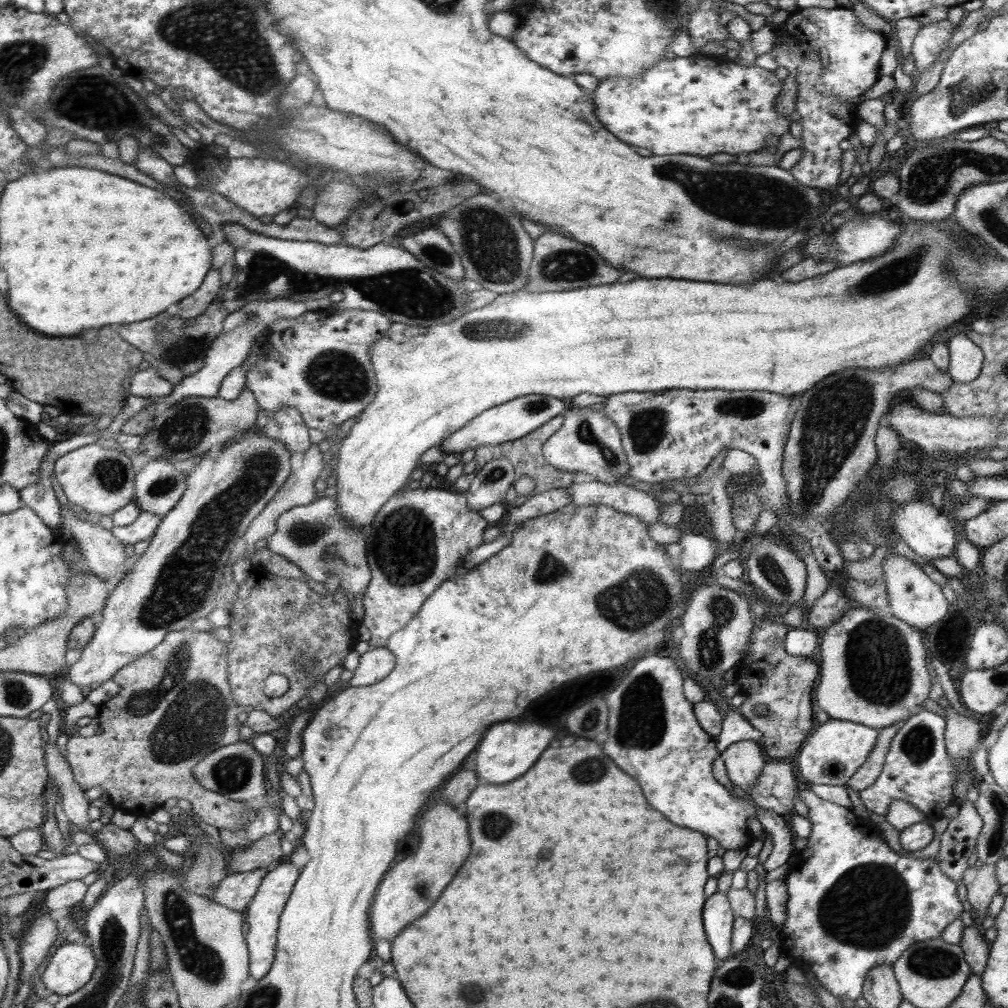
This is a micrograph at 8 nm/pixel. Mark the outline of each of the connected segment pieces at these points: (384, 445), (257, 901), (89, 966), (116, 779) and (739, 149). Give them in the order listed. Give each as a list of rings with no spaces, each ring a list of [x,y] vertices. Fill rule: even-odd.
[[[907,220],[903,233],[899,236],[899,241],[889,252],[886,251],[879,257],[867,261],[840,266],[828,274],[820,274],[820,276],[796,282],[796,284],[794,282],[778,284],[774,280],[756,280],[750,286],[736,286],[736,284],[712,284],[712,282],[676,278],[648,278],[648,280],[638,278],[638,280],[616,281],[615,283],[562,292],[528,292],[522,288],[497,295],[494,302],[482,308],[470,309],[452,322],[440,322],[427,327],[391,323],[390,329],[381,335],[376,343],[372,343],[370,348],[372,370],[374,370],[378,385],[376,397],[357,416],[358,421],[341,440],[339,453],[334,458],[333,474],[338,487],[337,495],[334,498],[339,513],[357,529],[365,532],[364,526],[373,522],[378,511],[384,506],[384,502],[388,502],[388,499],[392,498],[408,482],[410,474],[420,466],[420,457],[424,452],[428,449],[437,450],[445,438],[448,438],[455,430],[462,428],[475,416],[483,414],[494,406],[505,404],[514,398],[524,397],[528,394],[552,396],[568,402],[582,393],[607,398],[612,394],[648,393],[666,389],[763,390],[783,396],[792,396],[796,392],[805,392],[820,380],[844,369],[882,369],[889,365],[910,361],[926,344],[930,344],[932,336],[964,318],[974,305],[973,296],[951,279],[949,268],[945,265],[951,248],[964,246],[964,244],[966,242],[958,240],[954,234],[934,228],[934,226],[930,226],[930,223]]]
[[[284,859],[274,870],[268,871],[268,874],[264,876],[256,895],[252,897],[252,902],[247,907],[248,914],[246,914],[245,922],[249,924],[250,928],[245,939],[249,949],[249,975],[257,982],[264,978],[274,963],[279,918],[297,882],[300,871],[290,860]]]
[[[69,943],[60,945],[42,974],[48,993],[62,996],[80,990],[96,970],[96,955],[88,945]]]
[[[190,629],[171,630],[162,639],[162,642],[156,648],[149,650],[142,657],[137,658],[129,665],[123,666],[114,676],[111,678],[116,684],[119,684],[120,690],[116,697],[112,697],[110,700],[103,702],[99,707],[99,726],[102,732],[100,734],[94,734],[93,736],[80,738],[80,736],[74,736],[68,739],[65,754],[65,759],[73,770],[73,777],[75,781],[80,785],[83,791],[94,786],[100,786],[104,789],[104,798],[107,799],[116,808],[129,813],[130,815],[149,815],[154,813],[159,807],[162,807],[166,800],[170,798],[184,798],[192,804],[192,811],[196,813],[198,817],[206,823],[206,825],[212,825],[220,831],[234,831],[234,829],[242,829],[245,825],[256,817],[258,810],[256,808],[248,806],[246,801],[233,801],[225,796],[219,795],[216,792],[212,792],[207,788],[204,788],[195,778],[192,769],[195,768],[196,763],[200,762],[201,758],[204,758],[209,752],[220,748],[221,746],[230,745],[234,742],[240,741],[238,735],[241,726],[238,721],[238,713],[241,708],[236,704],[233,699],[233,694],[227,679],[228,657],[229,648],[226,643],[219,641],[214,637],[210,631],[194,631]]]
[[[694,53],[689,57],[665,58],[637,78],[600,78],[592,98],[596,116],[608,132],[626,144],[648,148],[654,155],[738,155],[757,150],[773,151],[780,137],[789,130],[792,118],[783,117],[775,107],[782,85],[775,71],[755,64],[744,67],[734,61],[716,62],[710,56]]]

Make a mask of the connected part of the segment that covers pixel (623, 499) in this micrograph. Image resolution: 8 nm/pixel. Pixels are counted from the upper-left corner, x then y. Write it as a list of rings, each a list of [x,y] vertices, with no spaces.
[[[604,481],[571,484],[567,491],[576,506],[606,505],[640,518],[649,524],[656,524],[661,514],[659,502],[645,491],[633,485],[622,483],[604,484]]]

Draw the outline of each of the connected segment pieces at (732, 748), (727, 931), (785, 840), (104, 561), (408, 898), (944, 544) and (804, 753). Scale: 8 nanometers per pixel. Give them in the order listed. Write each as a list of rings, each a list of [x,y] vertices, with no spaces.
[[[742,740],[732,743],[720,755],[728,778],[741,794],[753,788],[768,761],[756,741]]]
[[[716,891],[704,904],[704,928],[716,958],[728,958],[732,952],[733,912],[728,897]]]
[[[770,810],[758,812],[757,819],[774,842],[774,849],[763,864],[765,870],[768,872],[792,861],[793,857],[796,856],[796,849],[794,848],[796,838],[786,819],[783,819],[776,812],[770,812]]]
[[[61,504],[61,520],[60,527],[66,527],[71,532],[71,539],[73,538],[77,547],[80,548],[83,567],[113,585],[125,577],[127,572],[124,564],[128,558],[124,551],[125,546],[114,536],[114,533],[104,529],[100,524],[78,519],[77,513],[71,509],[71,505]]]
[[[442,800],[426,807],[417,822],[420,825],[420,844],[416,854],[399,861],[388,870],[388,874],[384,874],[370,905],[371,936],[375,941],[382,938],[391,942],[404,926],[420,918],[438,900],[470,854],[468,822],[451,804]]]
[[[914,500],[909,503],[895,505],[892,511],[893,528],[900,534],[900,538],[918,556],[925,560],[934,560],[944,556],[954,555],[956,546],[956,532],[950,525],[950,517],[934,509],[930,502]]]
[[[830,718],[826,723],[816,723],[799,748],[795,768],[802,783],[829,784],[845,786],[852,775],[868,758],[875,747],[879,732],[871,726],[864,726],[845,719]]]

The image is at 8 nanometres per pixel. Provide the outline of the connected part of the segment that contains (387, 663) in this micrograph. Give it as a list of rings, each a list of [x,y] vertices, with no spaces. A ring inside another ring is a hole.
[[[386,647],[369,649],[360,655],[358,667],[349,680],[350,686],[368,686],[386,678],[395,667],[395,656]]]

